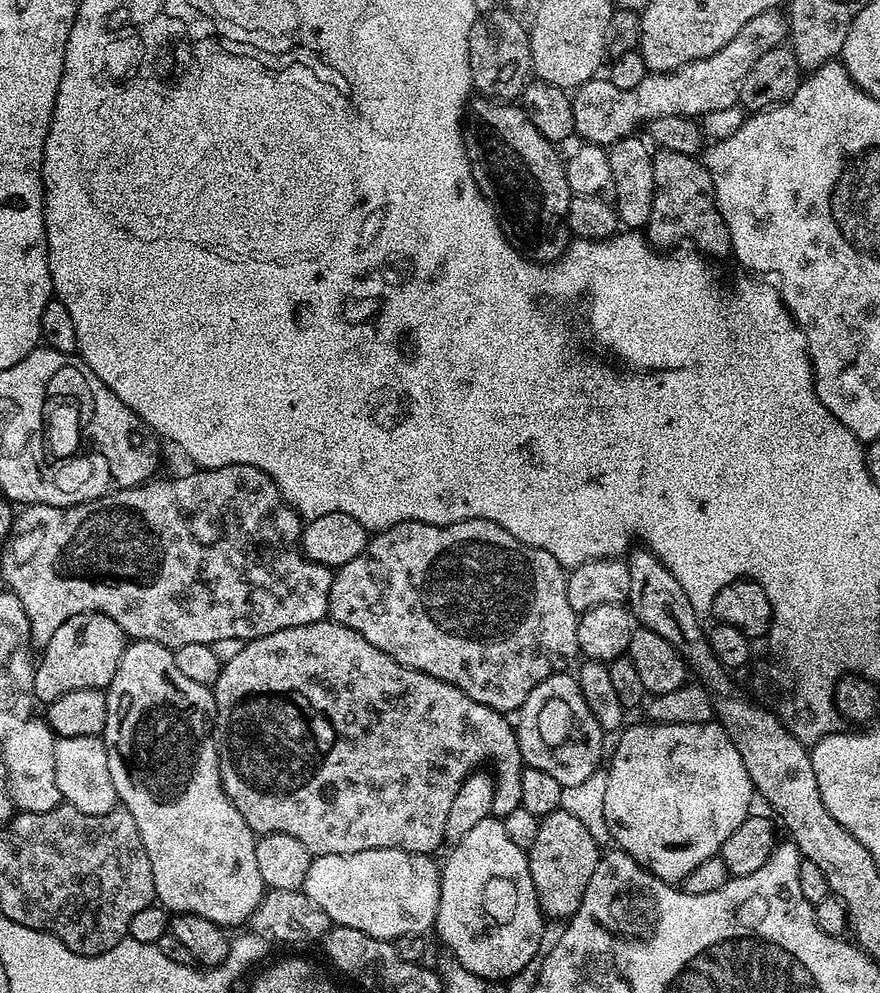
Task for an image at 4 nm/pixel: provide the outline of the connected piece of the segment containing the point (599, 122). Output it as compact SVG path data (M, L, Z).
M773 10L750 18L722 50L710 54L701 60L692 60L686 66L673 72L654 72L634 90L618 90L614 82L606 78L593 78L581 88L575 89L572 96L574 110L575 135L589 144L610 146L621 136L630 136L636 127L646 126L654 118L663 116L691 116L702 118L714 110L726 110L737 107L740 99L742 78L746 78L750 66L766 54L766 50L781 47L786 40L786 20L779 11Z

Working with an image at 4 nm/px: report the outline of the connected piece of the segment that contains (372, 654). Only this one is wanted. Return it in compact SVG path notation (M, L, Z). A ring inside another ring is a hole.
M331 618L313 624L290 626L286 630L278 630L257 640L241 643L238 654L223 661L214 685L214 735L216 750L220 754L222 786L230 802L234 802L238 814L242 814L246 826L250 826L257 834L290 834L290 838L298 838L298 842L302 842L302 846L306 846L306 850L311 852L313 857L326 854L358 854L362 850L383 848L435 853L436 845L445 843L446 817L455 795L458 794L460 783L469 773L487 765L484 764L487 760L493 764L491 767L494 769L496 782L492 815L502 818L521 808L522 770L526 765L516 741L513 721L503 712L495 712L482 703L474 702L474 698L470 698L452 684L435 680L430 674L394 662L394 658L382 654L378 646L370 646L370 642L362 638L362 634L334 623Z

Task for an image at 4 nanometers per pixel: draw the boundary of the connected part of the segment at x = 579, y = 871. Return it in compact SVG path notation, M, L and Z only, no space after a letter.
M561 810L541 819L534 846L526 851L540 911L549 921L567 921L578 910L578 906L582 906L582 894L586 894L586 885L594 875L594 866L598 866L602 855L601 845L590 838L586 826L582 826L574 814L566 814Z

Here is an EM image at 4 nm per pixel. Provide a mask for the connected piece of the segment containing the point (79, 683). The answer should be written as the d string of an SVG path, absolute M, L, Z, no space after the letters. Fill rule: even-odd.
M101 612L74 614L74 618L62 622L62 626L54 630L54 638L43 645L44 657L41 660L39 657L35 665L33 697L47 706L62 698L62 694L70 694L74 690L107 689L118 670L125 647L124 631L114 618Z

